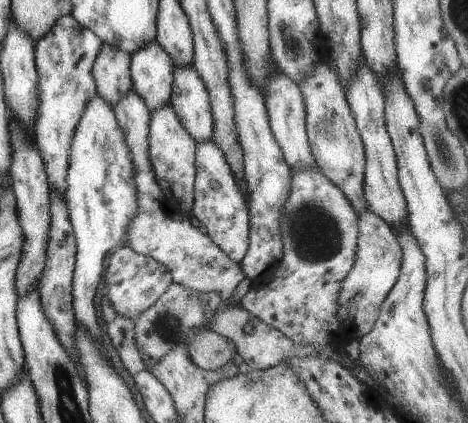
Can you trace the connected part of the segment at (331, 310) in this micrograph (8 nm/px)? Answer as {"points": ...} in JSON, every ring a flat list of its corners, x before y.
{"points":[[317,168,290,169,289,195,279,210,279,237,283,246,277,269,265,285,257,285,245,292,240,305,253,317,259,318,265,325,279,330,295,344,328,346,332,335,341,331,337,319,337,295,341,282,355,261,357,243,357,217,347,203,347,197,339,191]]}

